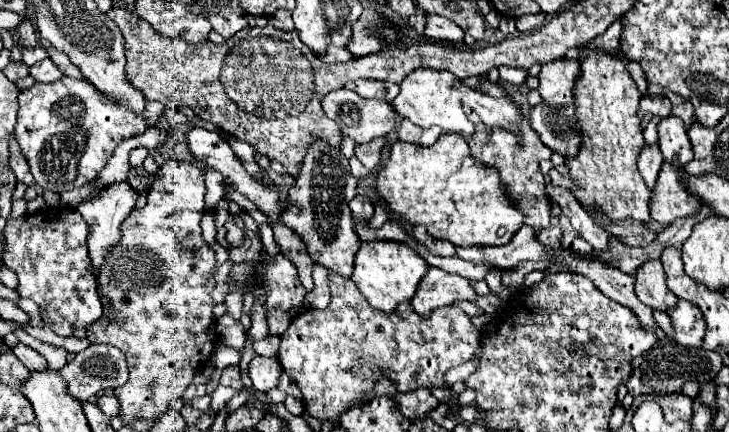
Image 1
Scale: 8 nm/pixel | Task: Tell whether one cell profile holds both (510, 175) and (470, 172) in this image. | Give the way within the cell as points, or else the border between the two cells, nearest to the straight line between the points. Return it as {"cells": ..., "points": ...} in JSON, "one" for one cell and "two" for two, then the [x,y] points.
{"cells":"two","points":[[467,139],[472,158],[477,163],[498,171],[501,185],[505,188],[506,194],[513,198],[516,208],[524,214],[524,224]]}

